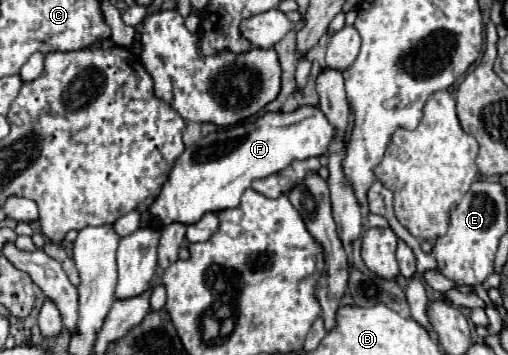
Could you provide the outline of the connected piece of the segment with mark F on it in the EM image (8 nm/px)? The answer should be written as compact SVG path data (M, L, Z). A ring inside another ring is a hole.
M302 106L294 112L266 112L250 124L216 130L186 148L176 160L166 182L162 184L160 194L142 212L140 228L164 228L174 222L190 226L208 212L236 208L240 204L240 196L252 186L254 180L282 172L294 160L322 156L328 150L332 136L334 128L328 124L320 108L312 106Z

